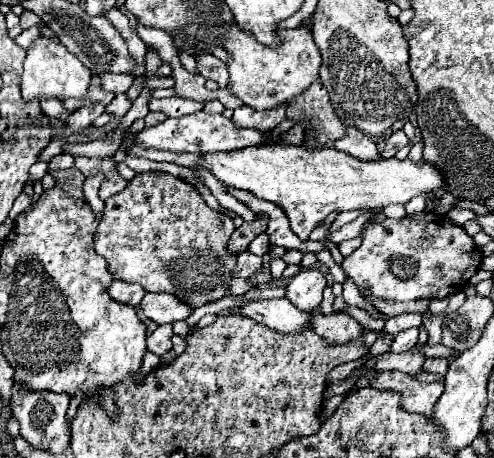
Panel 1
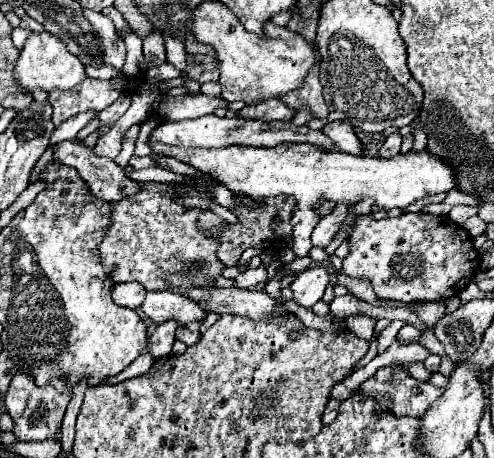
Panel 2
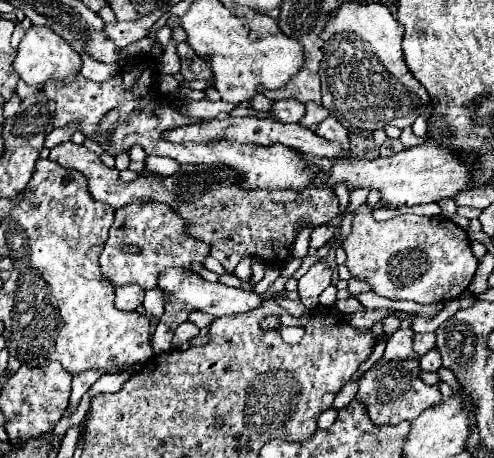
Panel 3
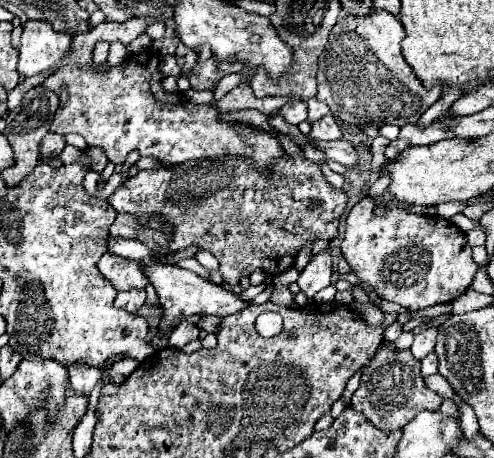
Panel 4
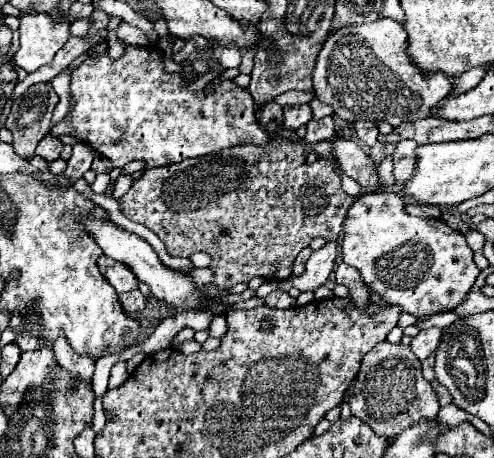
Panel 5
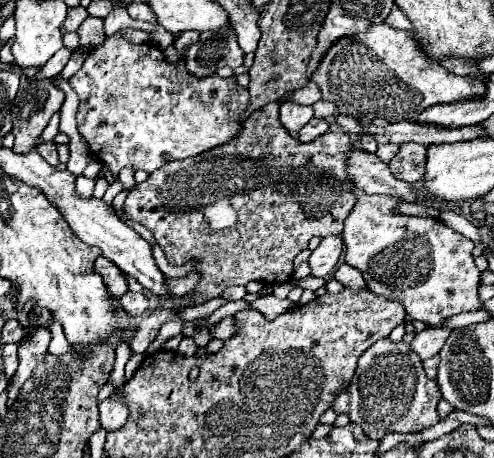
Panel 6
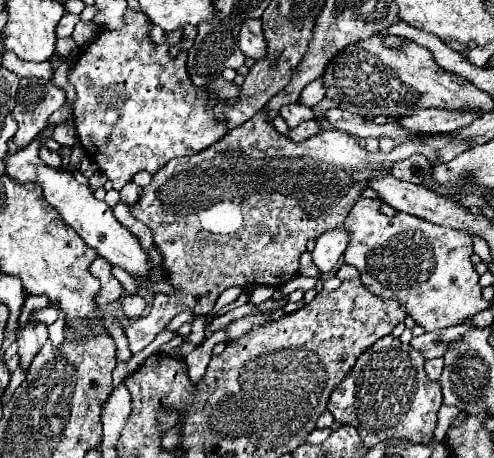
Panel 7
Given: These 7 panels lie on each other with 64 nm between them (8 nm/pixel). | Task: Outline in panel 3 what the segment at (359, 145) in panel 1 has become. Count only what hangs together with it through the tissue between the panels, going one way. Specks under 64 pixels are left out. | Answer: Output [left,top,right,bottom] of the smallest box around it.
[316,116,350,154]

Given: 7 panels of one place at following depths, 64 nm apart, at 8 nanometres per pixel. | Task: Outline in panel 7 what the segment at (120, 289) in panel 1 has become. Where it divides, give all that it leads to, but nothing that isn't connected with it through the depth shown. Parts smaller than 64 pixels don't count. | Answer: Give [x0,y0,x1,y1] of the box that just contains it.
[122,294,146,320]

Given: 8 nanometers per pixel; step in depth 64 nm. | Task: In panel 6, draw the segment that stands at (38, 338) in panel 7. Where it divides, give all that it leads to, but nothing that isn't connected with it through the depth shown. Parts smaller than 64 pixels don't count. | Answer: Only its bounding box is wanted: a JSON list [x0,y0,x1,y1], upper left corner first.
[6,328,50,408]

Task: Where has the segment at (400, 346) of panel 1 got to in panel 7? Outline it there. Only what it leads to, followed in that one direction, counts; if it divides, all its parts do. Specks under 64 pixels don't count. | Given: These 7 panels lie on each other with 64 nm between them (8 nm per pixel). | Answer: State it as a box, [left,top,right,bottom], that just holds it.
[412,324,470,358]

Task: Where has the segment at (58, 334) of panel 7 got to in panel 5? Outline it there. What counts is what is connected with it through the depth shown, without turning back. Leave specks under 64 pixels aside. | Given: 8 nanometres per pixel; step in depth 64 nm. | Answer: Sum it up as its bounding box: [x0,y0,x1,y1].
[54,336,94,384]

